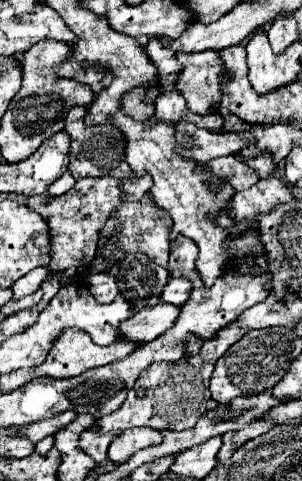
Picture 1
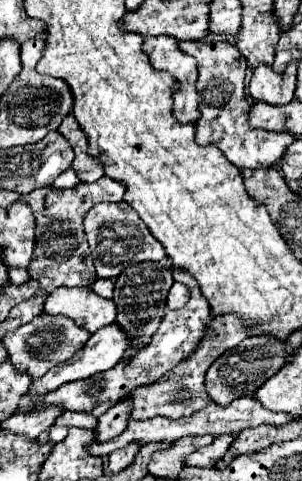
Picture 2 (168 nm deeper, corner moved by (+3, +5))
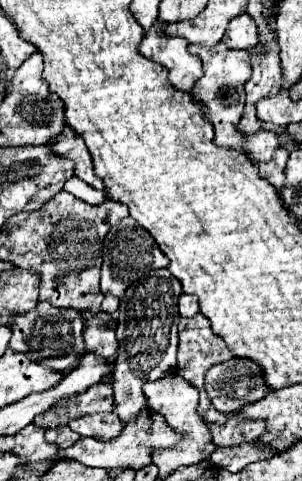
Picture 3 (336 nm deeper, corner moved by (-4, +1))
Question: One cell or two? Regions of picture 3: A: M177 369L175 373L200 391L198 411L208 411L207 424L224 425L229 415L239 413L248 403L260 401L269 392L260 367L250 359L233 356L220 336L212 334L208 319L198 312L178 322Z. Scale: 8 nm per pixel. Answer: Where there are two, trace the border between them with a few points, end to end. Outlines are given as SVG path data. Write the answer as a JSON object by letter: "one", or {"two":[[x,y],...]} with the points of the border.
{"A":{"two":[[232,356],[214,364],[205,373],[203,385],[211,404],[217,410],[228,415]]}}

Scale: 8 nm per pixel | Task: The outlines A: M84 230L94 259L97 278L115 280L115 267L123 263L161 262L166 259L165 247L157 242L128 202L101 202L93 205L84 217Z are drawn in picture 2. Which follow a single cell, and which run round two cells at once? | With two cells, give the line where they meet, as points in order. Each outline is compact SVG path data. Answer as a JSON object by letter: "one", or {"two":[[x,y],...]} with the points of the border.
{"A":"one"}

